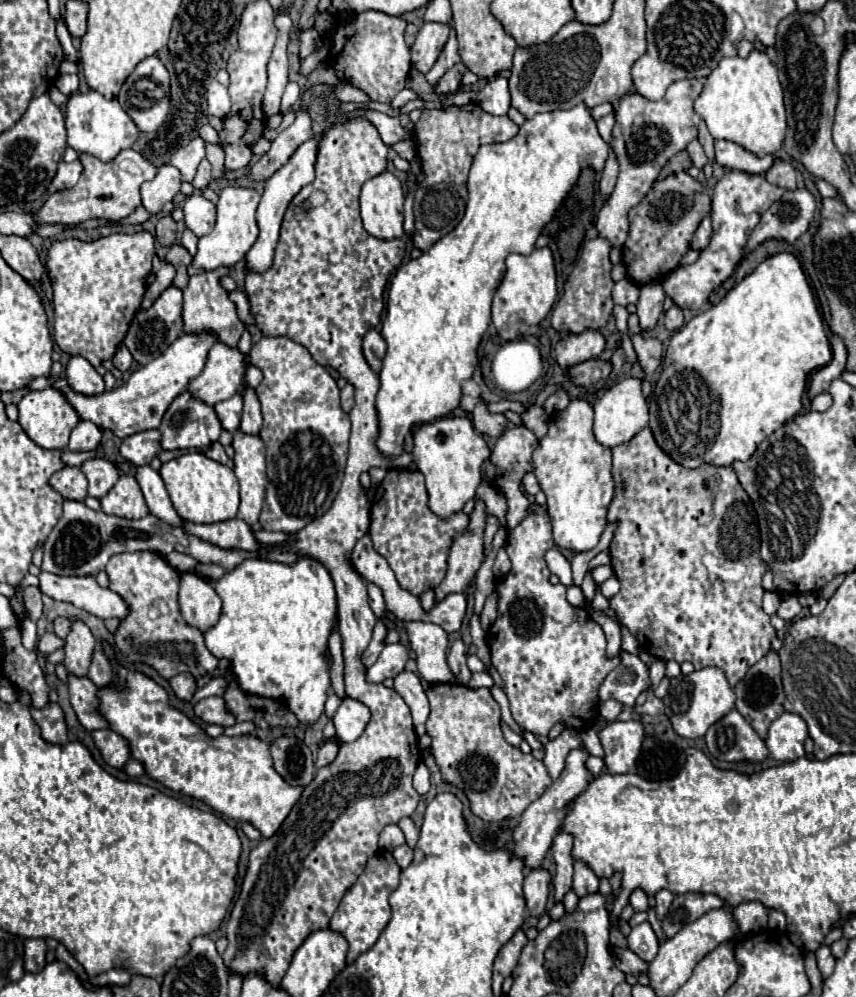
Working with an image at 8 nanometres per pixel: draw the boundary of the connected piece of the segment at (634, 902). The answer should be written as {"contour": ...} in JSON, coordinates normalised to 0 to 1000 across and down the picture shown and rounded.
{"contour":[[[741,893],[738,901],[736,901],[736,909],[741,911],[741,915],[755,915],[757,913],[757,899],[750,893]]]}

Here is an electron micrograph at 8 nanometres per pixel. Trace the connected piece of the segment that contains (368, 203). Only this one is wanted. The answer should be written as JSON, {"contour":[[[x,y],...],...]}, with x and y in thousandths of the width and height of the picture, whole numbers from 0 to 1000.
{"contour":[[[449,173],[423,187],[421,211],[430,235],[444,241],[460,241],[472,237],[472,191],[467,181]]]}

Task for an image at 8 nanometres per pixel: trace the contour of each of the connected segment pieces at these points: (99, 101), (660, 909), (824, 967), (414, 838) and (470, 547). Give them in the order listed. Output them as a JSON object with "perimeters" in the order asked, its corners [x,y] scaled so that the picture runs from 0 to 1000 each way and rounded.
{"perimeters":[[[[112,90],[82,96],[82,102],[77,106],[77,130],[79,130],[82,148],[86,148],[93,154],[107,154],[119,162],[133,160],[143,150],[154,148],[154,144],[161,138],[159,124],[143,110],[138,100],[124,100]]],[[[771,893],[771,897],[766,897],[766,919],[773,925],[773,921],[778,919],[783,907],[785,907],[787,897],[780,897],[780,893]]],[[[963,947],[963,949],[958,949],[958,953],[953,953],[953,961],[956,961],[956,971],[958,971],[958,975],[960,975],[960,981],[965,983],[970,977],[972,977],[972,973],[974,973],[974,959],[970,957],[970,951]]],[[[470,820],[470,822],[465,824],[465,828],[470,830],[470,835],[472,835],[472,839],[474,839],[474,847],[477,847],[479,851],[484,851],[488,845],[488,832],[486,832],[484,824],[481,824],[479,820]]],[[[556,502],[556,510],[549,516],[549,530],[542,538],[537,538],[526,552],[523,574],[512,590],[507,590],[507,604],[519,602],[523,596],[544,594],[551,586],[563,562],[565,562],[565,526],[568,526],[568,510],[561,502]]]]}

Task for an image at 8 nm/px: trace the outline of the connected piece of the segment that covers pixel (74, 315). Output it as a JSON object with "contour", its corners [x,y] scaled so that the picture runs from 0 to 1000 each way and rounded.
{"contour":[[[175,233],[129,235],[110,243],[89,239],[61,243],[54,273],[63,295],[63,341],[72,353],[98,357],[107,367],[133,359],[166,305],[178,259],[180,237]]]}

